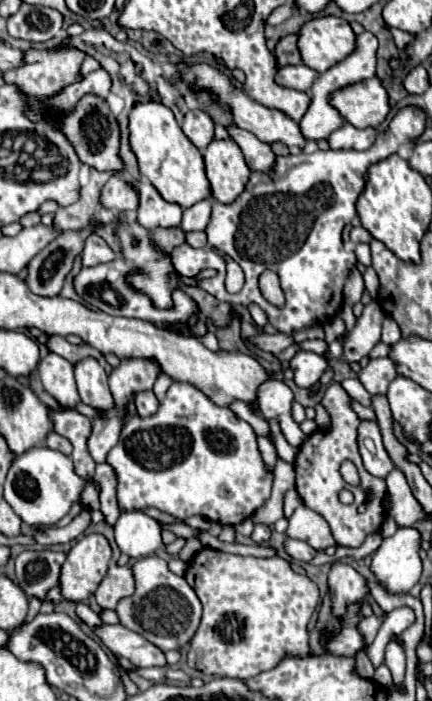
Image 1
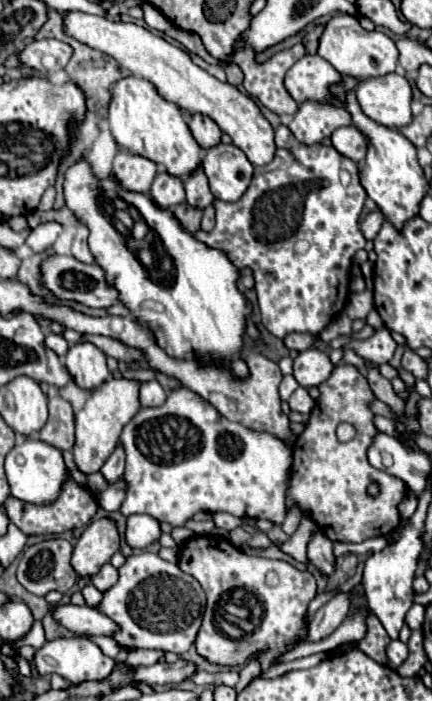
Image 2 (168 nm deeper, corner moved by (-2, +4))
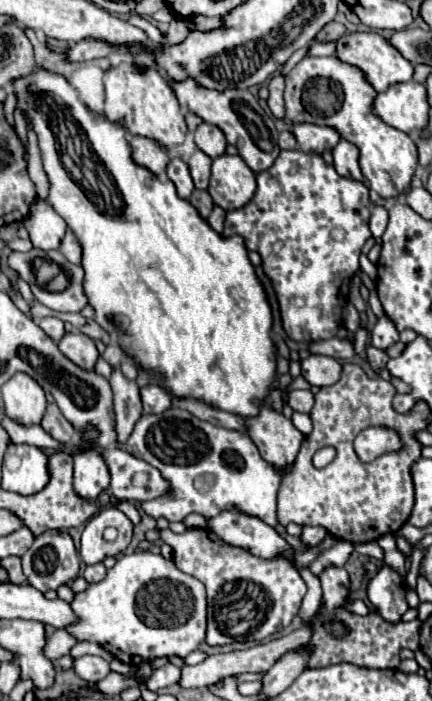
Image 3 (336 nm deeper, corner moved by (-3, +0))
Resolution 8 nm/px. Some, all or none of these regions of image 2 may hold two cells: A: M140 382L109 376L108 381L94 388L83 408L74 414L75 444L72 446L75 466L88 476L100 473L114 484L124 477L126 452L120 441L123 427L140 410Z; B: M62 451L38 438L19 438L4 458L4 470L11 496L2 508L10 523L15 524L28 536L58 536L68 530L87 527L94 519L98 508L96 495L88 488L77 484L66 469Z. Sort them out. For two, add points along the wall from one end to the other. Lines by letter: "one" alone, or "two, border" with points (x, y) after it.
A: two, border (119, 440), (99, 470), (100, 472)
B: two, border (66, 469), (59, 493), (52, 501), (40, 504), (11, 496)

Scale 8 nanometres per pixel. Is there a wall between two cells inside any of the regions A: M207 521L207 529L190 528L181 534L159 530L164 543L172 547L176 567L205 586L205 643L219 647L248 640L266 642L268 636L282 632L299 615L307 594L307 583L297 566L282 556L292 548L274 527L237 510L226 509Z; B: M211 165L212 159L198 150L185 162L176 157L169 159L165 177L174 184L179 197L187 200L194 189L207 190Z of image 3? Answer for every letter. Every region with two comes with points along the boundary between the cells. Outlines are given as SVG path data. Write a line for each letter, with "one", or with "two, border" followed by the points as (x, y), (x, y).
A: two, border (207, 529), (210, 529), (227, 543), (243, 548), (256, 556), (264, 558), (281, 556)
B: two, border (186, 161), (185, 164), (195, 188)

